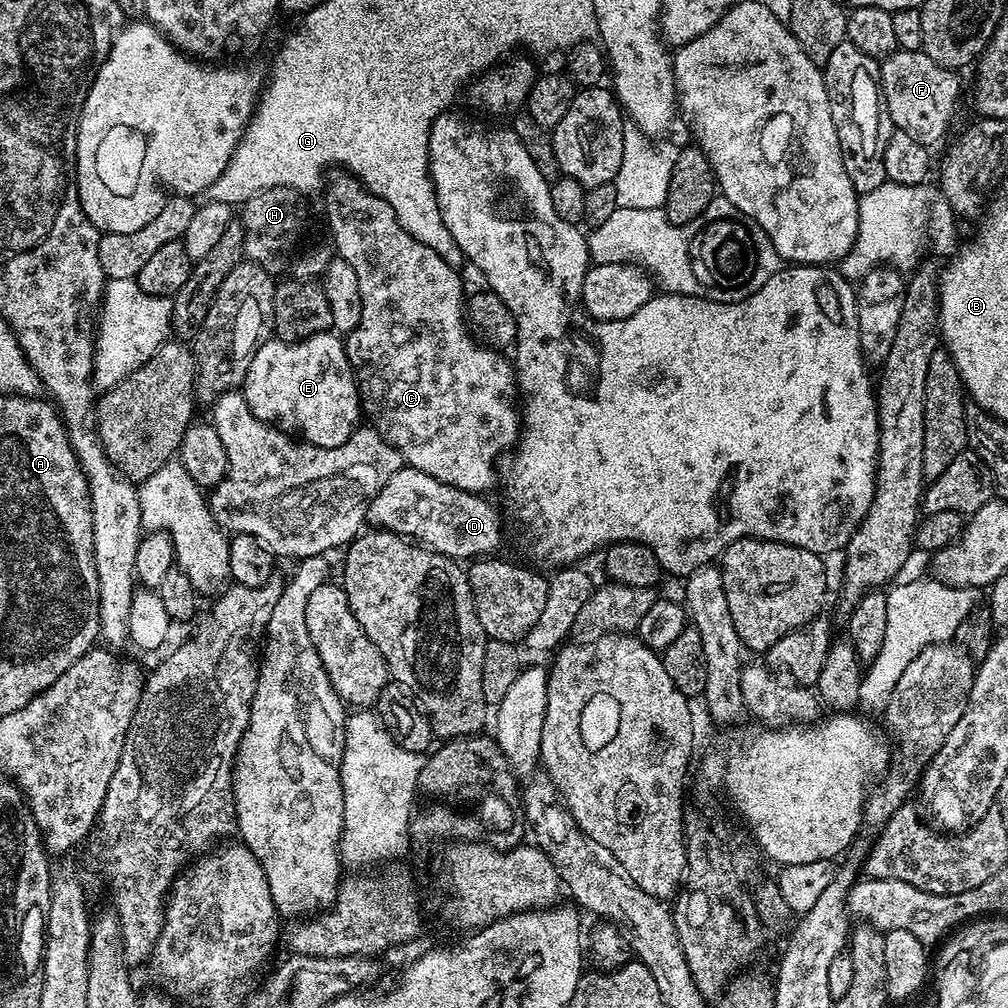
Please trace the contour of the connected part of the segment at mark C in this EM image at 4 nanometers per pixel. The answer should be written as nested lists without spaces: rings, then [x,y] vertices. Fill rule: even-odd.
[[[351,174],[336,175],[340,176],[334,177],[333,180],[331,177],[323,189],[323,191],[325,190],[324,212],[328,215],[328,228],[332,231],[332,240],[336,243],[337,250],[340,251],[337,252],[339,259],[350,262],[350,266],[354,266],[354,275],[358,277],[358,294],[362,306],[362,318],[355,330],[347,333],[344,349],[355,371],[361,397],[365,401],[372,400],[373,406],[376,407],[374,427],[386,443],[398,450],[398,454],[404,459],[407,467],[424,471],[426,474],[438,478],[438,482],[448,483],[458,490],[477,494],[487,493],[487,488],[496,480],[496,459],[504,451],[507,453],[522,435],[522,412],[518,407],[518,373],[513,361],[509,357],[508,361],[500,353],[503,351],[481,342],[470,331],[469,325],[466,323],[464,284],[460,281],[459,274],[455,272],[457,269],[445,262],[437,252],[430,250],[430,246],[426,246],[422,242],[418,242],[418,238],[406,234],[406,230],[400,225],[394,210],[390,210],[387,202],[375,196],[369,188],[365,188],[355,176]]]

